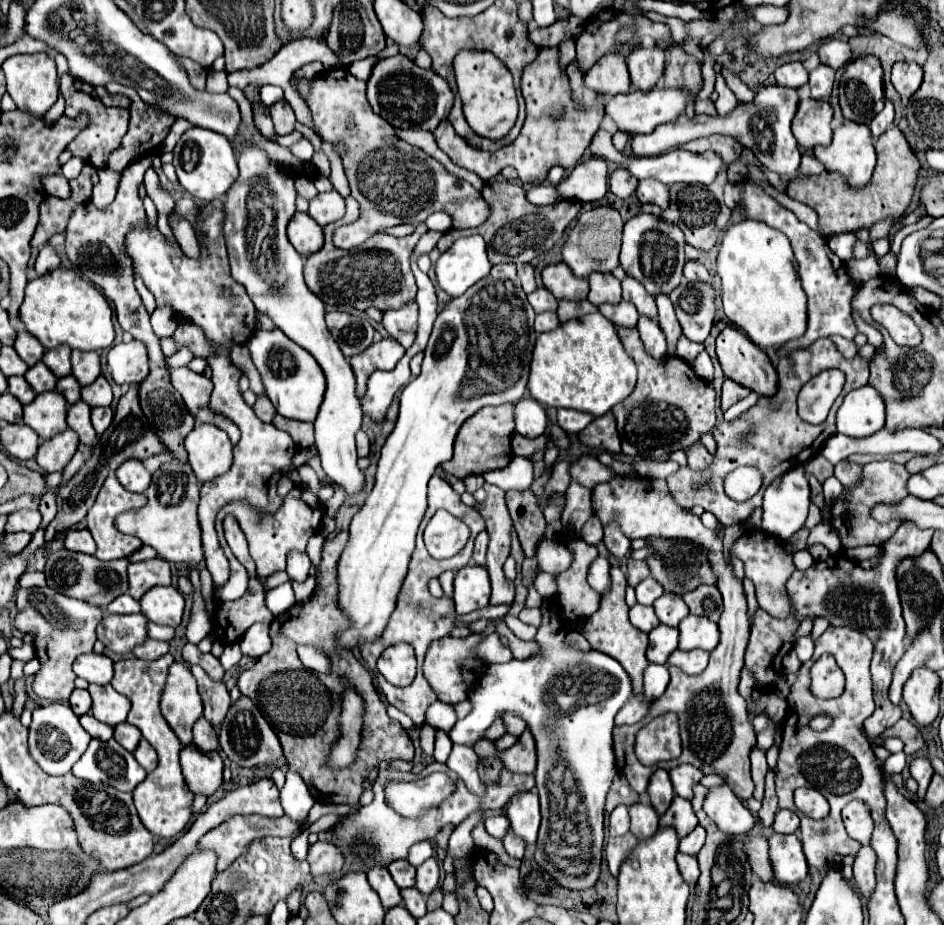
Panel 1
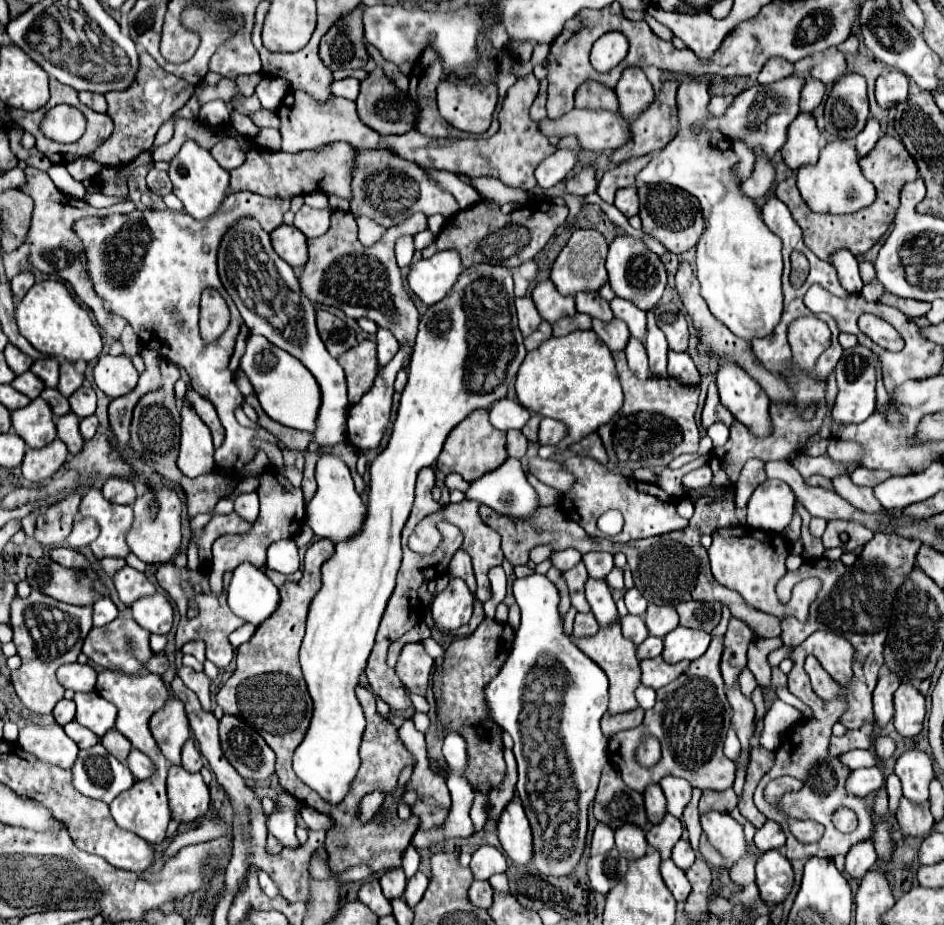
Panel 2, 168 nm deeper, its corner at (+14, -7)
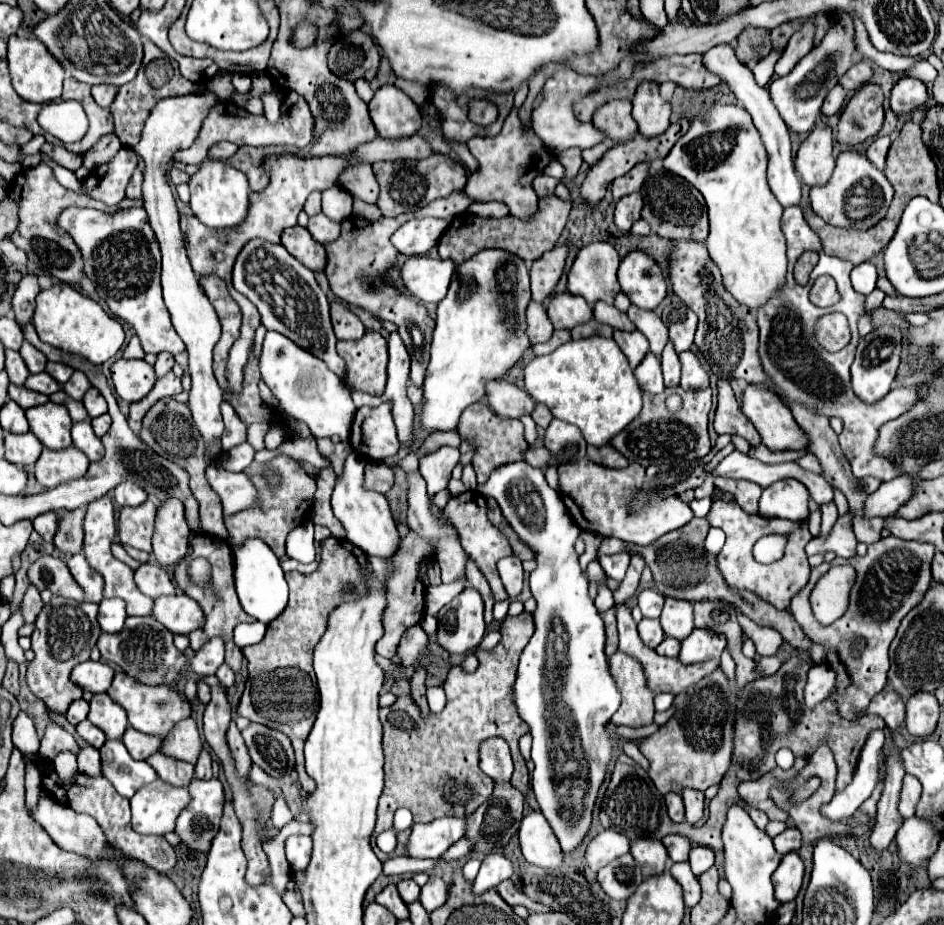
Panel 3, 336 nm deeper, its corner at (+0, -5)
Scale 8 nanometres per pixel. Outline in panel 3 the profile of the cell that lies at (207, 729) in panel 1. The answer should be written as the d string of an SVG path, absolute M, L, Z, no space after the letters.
M201 750L199 754L199 760L195 764L195 778L201 778L201 780L211 778L211 756L207 750Z

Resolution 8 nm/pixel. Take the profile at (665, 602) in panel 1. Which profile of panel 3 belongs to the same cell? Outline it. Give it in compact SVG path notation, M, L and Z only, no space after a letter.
M665 598L665 606L661 612L661 626L665 636L685 640L693 630L693 606L687 600Z

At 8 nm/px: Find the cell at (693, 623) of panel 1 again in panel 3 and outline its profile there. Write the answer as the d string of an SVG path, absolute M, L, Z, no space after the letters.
M695 628L683 642L681 642L681 652L679 660L683 664L695 664L695 662L705 662L705 660L715 660L721 656L727 640L723 634L715 634L711 630Z

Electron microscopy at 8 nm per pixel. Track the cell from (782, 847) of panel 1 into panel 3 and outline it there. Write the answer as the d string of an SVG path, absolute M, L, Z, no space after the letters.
M797 852L785 854L781 858L779 868L773 874L775 900L781 904L793 902L801 890L803 874L805 874L805 866L803 866L803 860L799 858L799 854Z

